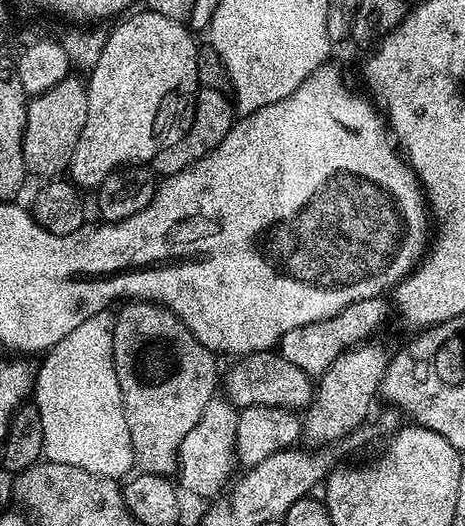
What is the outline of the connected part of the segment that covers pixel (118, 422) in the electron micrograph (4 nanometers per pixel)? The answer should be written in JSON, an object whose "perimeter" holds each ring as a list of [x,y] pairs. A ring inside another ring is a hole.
{"perimeter":[[[109,312],[97,313],[92,319],[80,323],[72,335],[65,337],[41,358],[43,361],[38,369],[38,386],[34,389],[32,401],[40,411],[40,423],[44,427],[42,452],[47,462],[68,464],[96,477],[122,479],[135,468],[135,463],[120,383],[116,383],[116,367],[112,355],[113,334],[114,317]]]}

